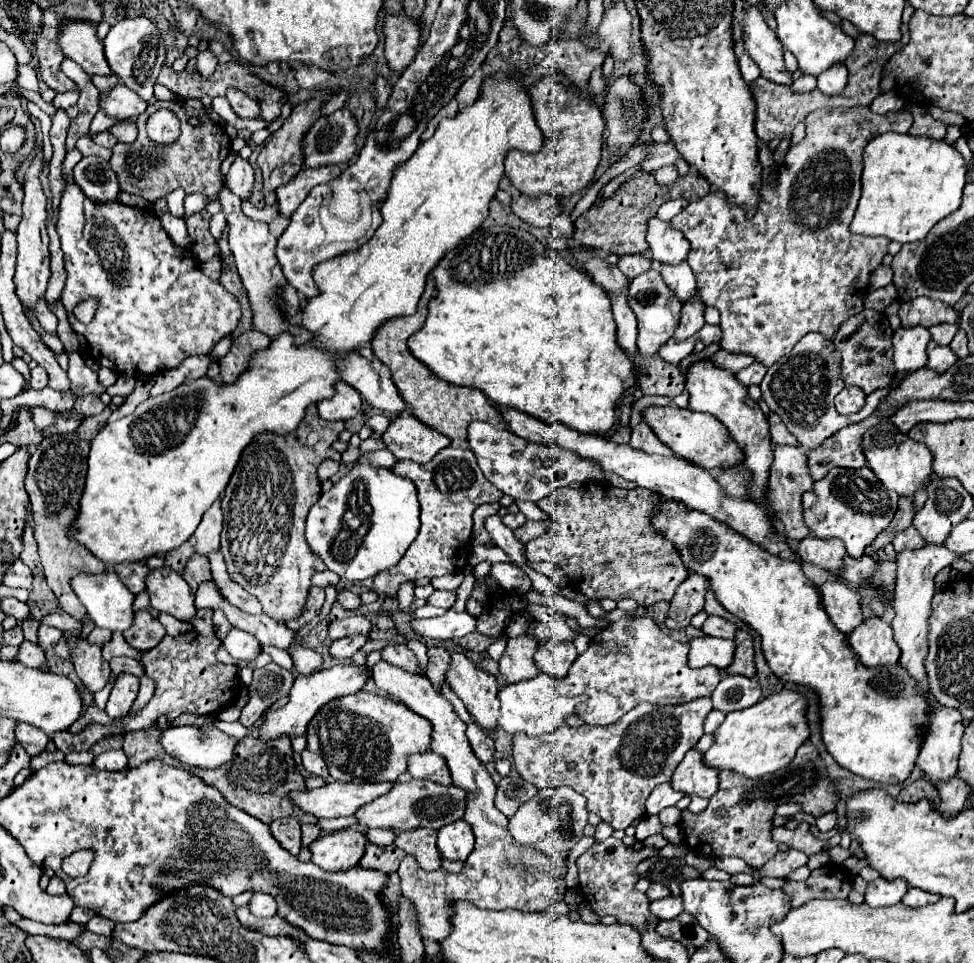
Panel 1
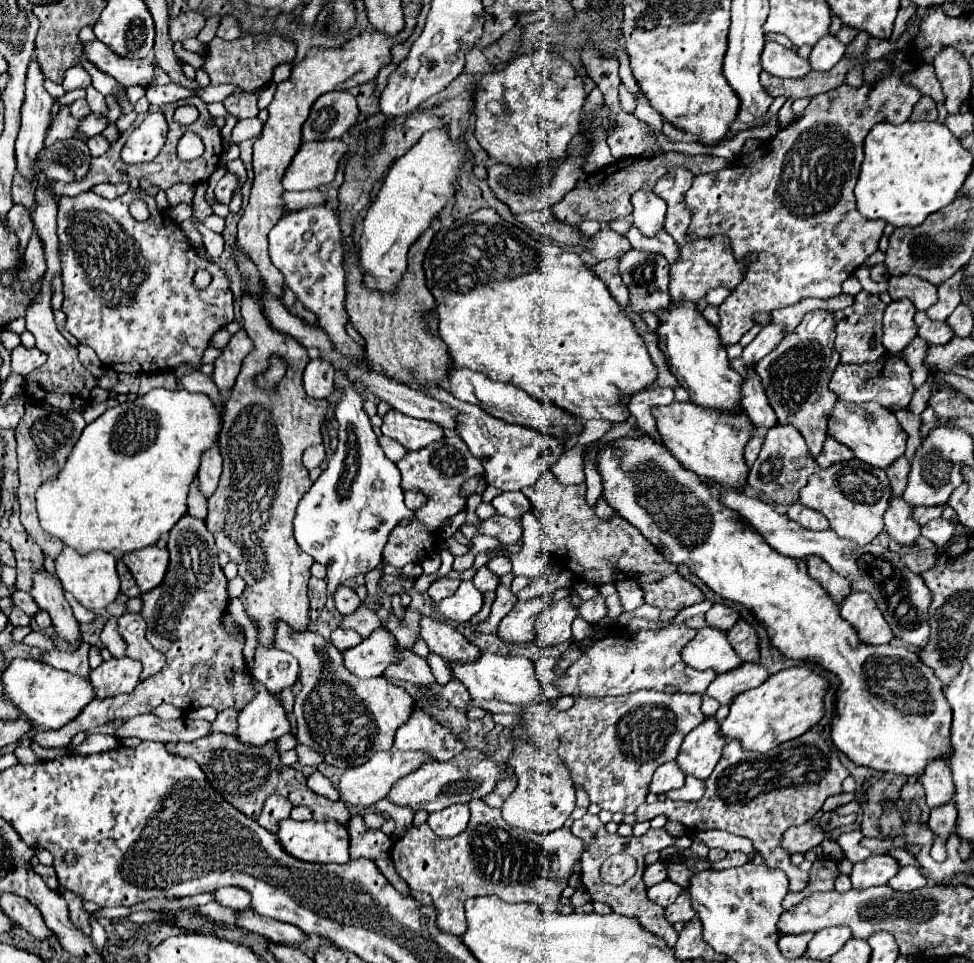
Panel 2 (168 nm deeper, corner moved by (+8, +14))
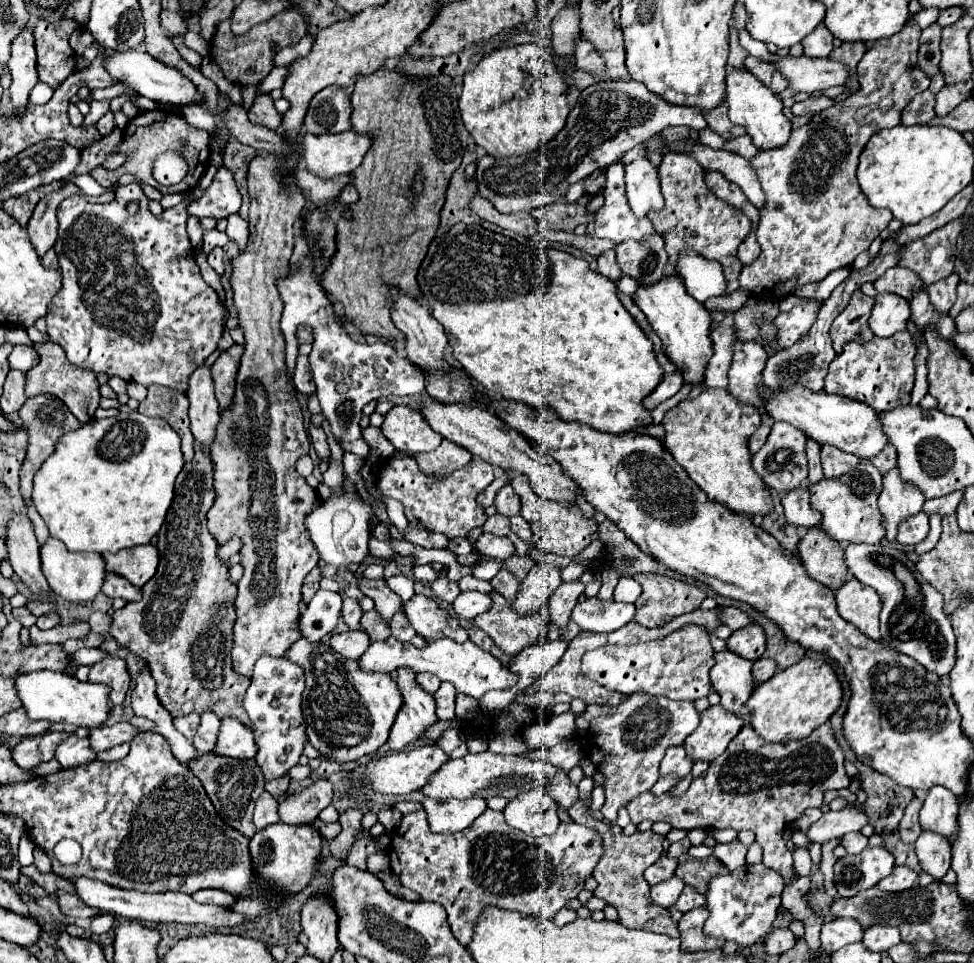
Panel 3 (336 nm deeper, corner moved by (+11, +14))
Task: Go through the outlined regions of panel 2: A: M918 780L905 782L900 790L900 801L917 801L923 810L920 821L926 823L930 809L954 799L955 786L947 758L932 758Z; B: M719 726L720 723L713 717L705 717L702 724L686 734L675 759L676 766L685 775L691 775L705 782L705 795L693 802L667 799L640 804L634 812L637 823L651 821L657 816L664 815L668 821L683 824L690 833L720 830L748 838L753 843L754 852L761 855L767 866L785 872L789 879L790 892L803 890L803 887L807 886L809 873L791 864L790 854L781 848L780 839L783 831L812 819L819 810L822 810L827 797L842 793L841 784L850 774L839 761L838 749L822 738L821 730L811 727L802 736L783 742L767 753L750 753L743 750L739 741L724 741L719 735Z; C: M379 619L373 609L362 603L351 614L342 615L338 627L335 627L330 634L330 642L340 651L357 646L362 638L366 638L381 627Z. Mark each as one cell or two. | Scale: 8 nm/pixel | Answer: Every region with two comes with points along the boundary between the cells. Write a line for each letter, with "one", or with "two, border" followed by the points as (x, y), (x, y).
A: two, border (919, 781), (924, 796), (928, 810)
B: two, border (726, 742), (721, 748), (718, 762), (711, 773), (703, 780)
C: two, border (338, 627), (354, 629), (362, 637)

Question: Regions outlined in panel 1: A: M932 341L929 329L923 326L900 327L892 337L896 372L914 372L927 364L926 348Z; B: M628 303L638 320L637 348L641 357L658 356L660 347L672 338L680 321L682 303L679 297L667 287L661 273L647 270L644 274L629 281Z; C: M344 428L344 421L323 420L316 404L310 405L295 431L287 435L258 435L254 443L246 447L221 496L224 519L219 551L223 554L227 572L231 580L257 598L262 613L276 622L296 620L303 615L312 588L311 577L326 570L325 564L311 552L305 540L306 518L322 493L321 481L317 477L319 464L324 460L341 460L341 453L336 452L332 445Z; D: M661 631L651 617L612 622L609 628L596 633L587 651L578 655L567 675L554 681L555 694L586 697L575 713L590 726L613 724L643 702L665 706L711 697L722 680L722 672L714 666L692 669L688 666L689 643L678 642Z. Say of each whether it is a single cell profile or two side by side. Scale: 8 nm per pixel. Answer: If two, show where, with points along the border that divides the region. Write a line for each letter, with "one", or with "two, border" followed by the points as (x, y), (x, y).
A: one
B: one
C: one
D: one

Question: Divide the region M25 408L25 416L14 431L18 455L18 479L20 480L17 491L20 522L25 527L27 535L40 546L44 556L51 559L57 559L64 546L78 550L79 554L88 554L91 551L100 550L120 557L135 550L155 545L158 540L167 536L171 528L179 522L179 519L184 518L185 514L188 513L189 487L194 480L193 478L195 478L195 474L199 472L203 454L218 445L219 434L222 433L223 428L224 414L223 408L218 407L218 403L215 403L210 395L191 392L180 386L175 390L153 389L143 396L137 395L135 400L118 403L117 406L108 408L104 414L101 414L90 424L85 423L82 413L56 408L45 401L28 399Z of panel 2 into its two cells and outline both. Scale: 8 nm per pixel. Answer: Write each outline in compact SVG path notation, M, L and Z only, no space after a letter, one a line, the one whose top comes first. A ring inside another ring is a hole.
M180 386L175 390L166 390L166 388L153 389L147 394L143 394L143 396L137 395L135 400L127 400L127 402L121 402L115 407L108 408L95 421L85 425L85 429L70 454L70 458L67 458L65 467L59 472L55 481L45 482L38 488L36 492L36 509L41 528L45 530L45 533L58 538L60 542L63 542L64 546L78 550L79 554L88 554L91 551L100 550L120 557L135 550L155 545L158 540L168 535L171 528L179 522L180 518L184 518L185 514L188 513L189 487L194 480L193 478L195 478L195 474L199 472L203 454L218 445L219 434L222 433L223 428L223 414L223 408L218 407L218 403L215 403L214 399L210 398L210 395L191 392Z
M28 399L25 408L25 416L14 431L18 455L18 479L20 480L17 491L20 522L25 527L27 535L40 546L44 556L57 559L63 551L64 544L58 538L45 533L45 530L41 528L36 509L36 492L45 482L55 481L58 477L59 472L65 467L67 458L70 458L75 443L78 442L86 423L82 413L56 408L45 401Z

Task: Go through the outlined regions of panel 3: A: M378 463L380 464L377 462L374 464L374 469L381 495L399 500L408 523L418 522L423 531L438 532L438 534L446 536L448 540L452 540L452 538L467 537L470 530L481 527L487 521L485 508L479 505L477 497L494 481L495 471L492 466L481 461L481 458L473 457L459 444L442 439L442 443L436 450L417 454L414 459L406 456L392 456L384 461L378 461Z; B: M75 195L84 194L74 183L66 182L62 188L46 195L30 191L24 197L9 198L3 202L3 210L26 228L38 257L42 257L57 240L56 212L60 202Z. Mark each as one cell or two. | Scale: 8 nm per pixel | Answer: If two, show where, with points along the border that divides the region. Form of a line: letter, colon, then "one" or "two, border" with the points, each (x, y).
A: two, border (472, 456), (464, 465), (441, 476), (425, 473), (417, 465), (415, 458)
B: two, border (41, 195), (33, 207), (27, 224), (24, 226)

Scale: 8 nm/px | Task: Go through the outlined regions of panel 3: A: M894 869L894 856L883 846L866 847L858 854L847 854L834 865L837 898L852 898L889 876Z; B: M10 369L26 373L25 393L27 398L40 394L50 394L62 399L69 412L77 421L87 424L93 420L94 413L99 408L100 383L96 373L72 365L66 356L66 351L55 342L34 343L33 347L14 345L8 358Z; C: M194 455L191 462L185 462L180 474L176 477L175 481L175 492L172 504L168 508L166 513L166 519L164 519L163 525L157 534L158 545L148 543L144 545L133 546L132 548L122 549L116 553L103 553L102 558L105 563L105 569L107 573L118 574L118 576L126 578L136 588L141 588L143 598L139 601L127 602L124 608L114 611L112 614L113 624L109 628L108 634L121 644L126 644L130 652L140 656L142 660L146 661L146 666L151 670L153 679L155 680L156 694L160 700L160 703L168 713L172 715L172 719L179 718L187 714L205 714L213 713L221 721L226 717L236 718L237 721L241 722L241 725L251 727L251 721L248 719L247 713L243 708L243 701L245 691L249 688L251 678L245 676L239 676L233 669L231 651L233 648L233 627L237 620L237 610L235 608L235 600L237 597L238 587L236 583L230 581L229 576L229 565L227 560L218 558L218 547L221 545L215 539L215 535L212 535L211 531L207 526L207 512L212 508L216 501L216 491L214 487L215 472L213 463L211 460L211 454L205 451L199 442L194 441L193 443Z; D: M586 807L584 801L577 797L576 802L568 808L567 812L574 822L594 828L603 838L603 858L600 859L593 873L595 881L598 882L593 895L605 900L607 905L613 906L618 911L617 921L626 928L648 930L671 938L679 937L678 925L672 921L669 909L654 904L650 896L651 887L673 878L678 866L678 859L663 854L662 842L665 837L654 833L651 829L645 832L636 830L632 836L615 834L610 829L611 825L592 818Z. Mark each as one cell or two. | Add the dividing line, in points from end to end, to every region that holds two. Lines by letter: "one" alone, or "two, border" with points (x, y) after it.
A: one
B: two, border (33, 346), (39, 359), (25, 372)
C: two, border (157, 546), (158, 562), (155, 572), (141, 589)
D: two, border (663, 855), (643, 873), (643, 877), (650, 887)

